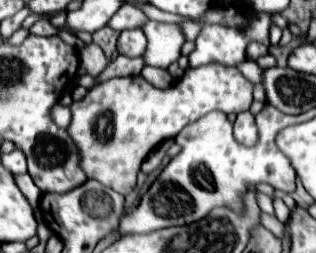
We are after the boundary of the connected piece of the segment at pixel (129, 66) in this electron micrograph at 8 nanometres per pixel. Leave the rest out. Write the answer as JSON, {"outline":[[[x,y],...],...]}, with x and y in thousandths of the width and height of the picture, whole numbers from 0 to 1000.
{"outline":[[[377,217],[367,237],[354,237],[310,300],[304,324],[329,324],[354,300],[418,300],[418,292],[443,292],[443,277],[456,269],[449,229],[392,229]]]}

